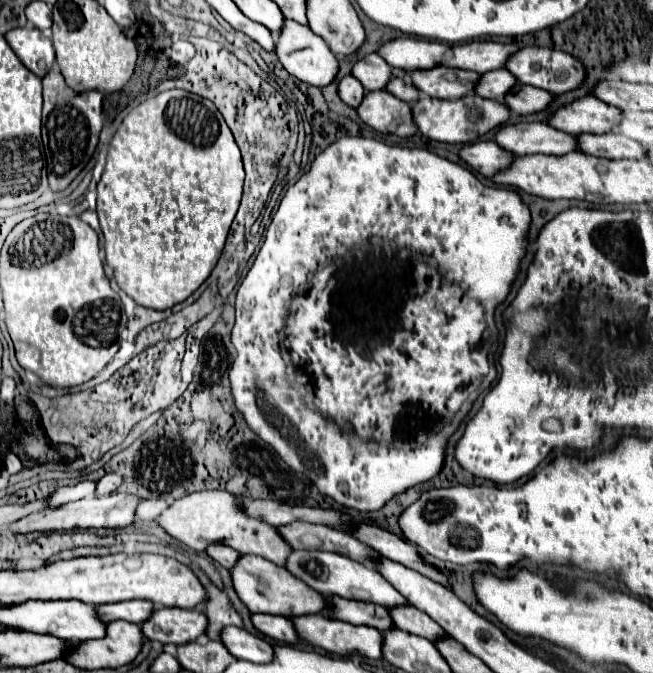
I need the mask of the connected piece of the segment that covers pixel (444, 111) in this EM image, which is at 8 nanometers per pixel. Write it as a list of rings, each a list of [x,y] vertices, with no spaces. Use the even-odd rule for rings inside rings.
[[[477,94],[463,96],[459,100],[439,100],[439,98],[423,96],[413,106],[413,118],[415,118],[419,132],[431,140],[447,142],[447,144],[471,144],[479,136],[505,124],[509,120],[509,114],[511,114],[511,110],[507,108],[507,104],[489,100],[489,98],[481,98]]]

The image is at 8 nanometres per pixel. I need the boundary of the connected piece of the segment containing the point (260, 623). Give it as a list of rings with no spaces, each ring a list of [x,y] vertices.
[[[253,614],[251,620],[257,630],[261,630],[263,634],[267,634],[273,640],[287,642],[287,644],[303,644],[303,640],[299,640],[299,634],[297,634],[291,618],[273,616],[273,614]]]

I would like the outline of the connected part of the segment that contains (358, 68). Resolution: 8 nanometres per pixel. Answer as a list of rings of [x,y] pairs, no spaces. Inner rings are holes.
[[[369,54],[355,64],[353,76],[361,80],[367,92],[371,92],[371,90],[383,90],[389,84],[389,80],[393,78],[391,70],[393,68],[379,54]]]

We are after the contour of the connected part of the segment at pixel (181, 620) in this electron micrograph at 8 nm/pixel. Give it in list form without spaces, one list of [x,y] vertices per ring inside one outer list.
[[[157,608],[143,624],[143,634],[149,640],[159,640],[163,644],[195,642],[205,630],[207,616],[203,616],[203,612],[181,608]]]

